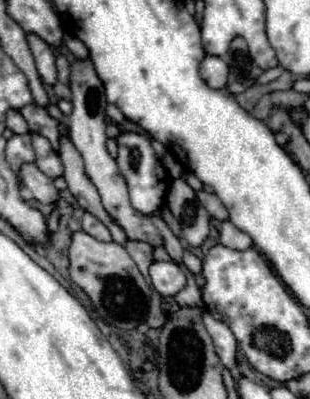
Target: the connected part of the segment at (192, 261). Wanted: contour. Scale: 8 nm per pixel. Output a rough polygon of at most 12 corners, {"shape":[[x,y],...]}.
{"shape":[[184,249],[184,265],[192,273],[200,273],[202,261],[192,251]]}

